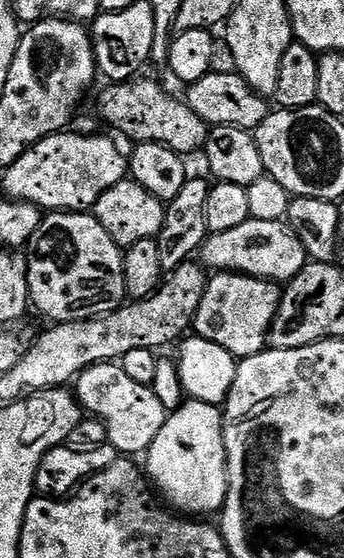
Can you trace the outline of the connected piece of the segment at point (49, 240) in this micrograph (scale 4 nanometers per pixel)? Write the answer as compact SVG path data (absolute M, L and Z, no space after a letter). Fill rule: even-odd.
M52 211L43 218L40 229L30 238L28 254L26 255L26 268L28 269L28 285L30 286L30 301L33 310L39 311L44 318L50 319L51 324L71 323L81 319L95 319L98 315L110 315L127 302L126 286L124 285L124 265L122 264L123 248L117 247L112 241L110 234L100 225L100 221L94 218L93 214L80 211Z

